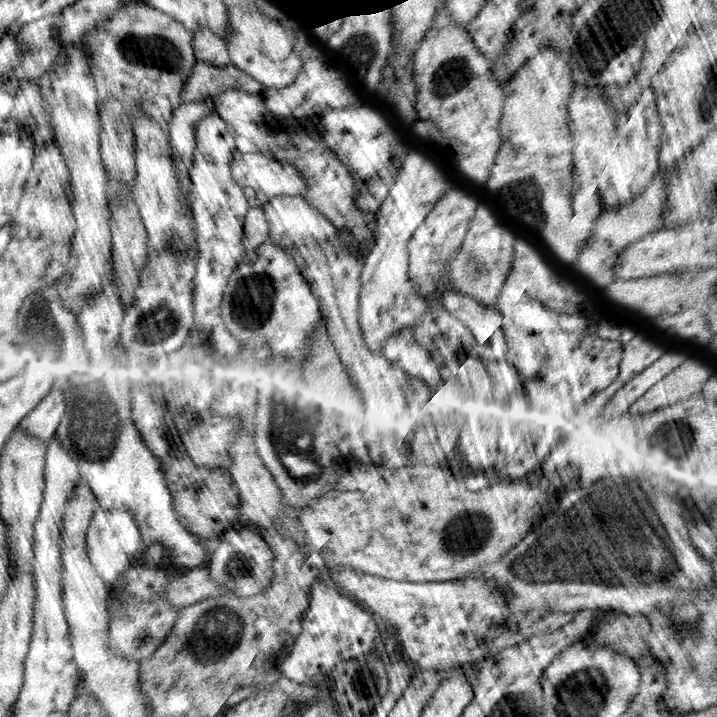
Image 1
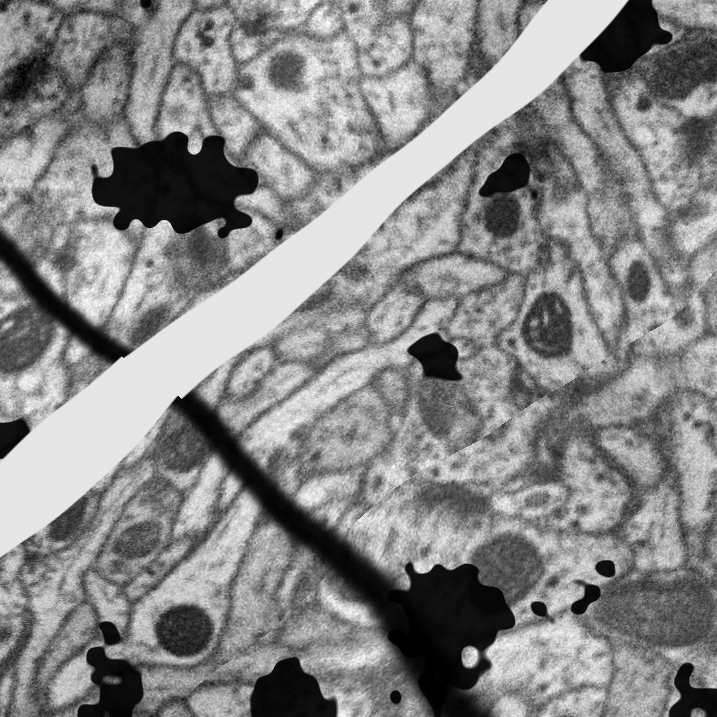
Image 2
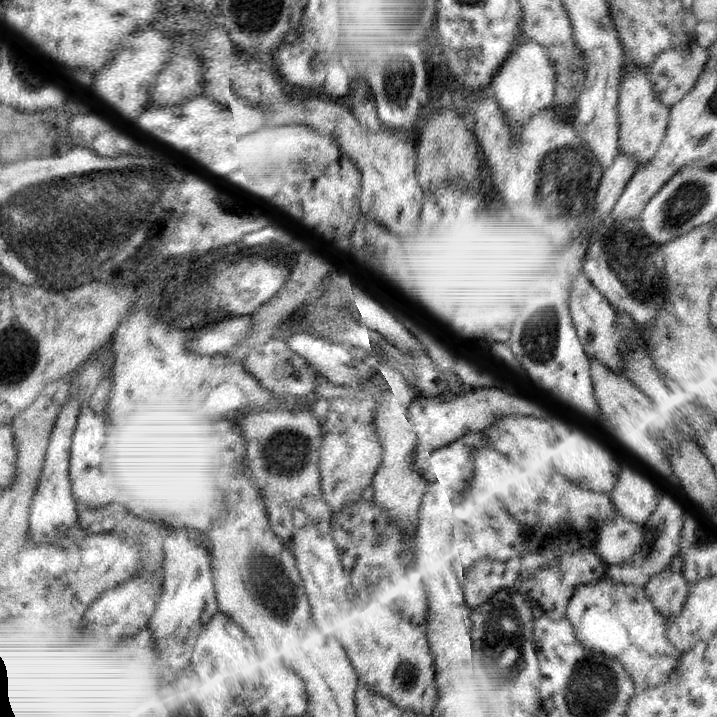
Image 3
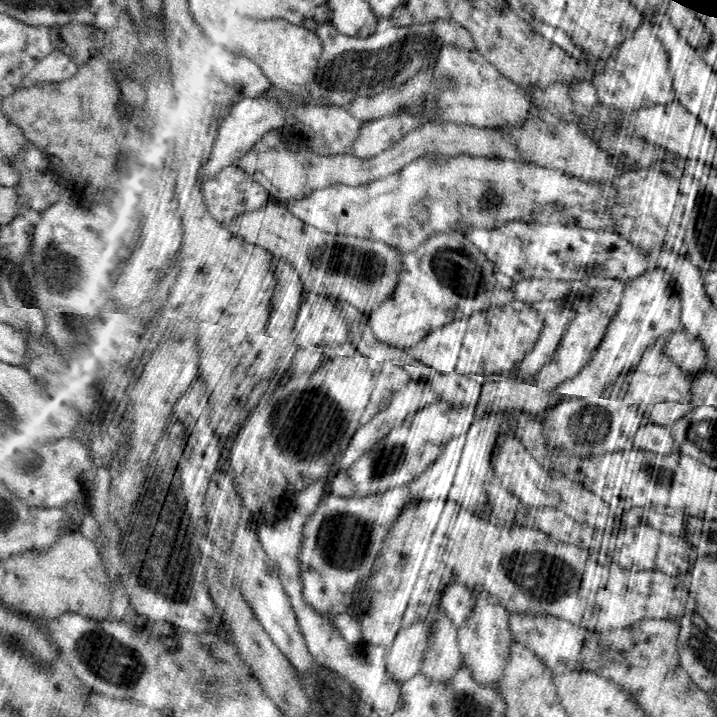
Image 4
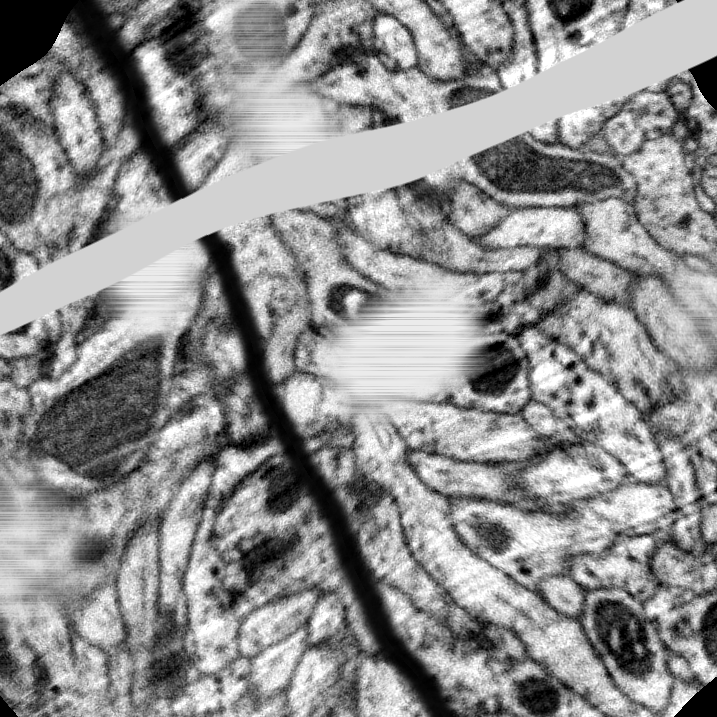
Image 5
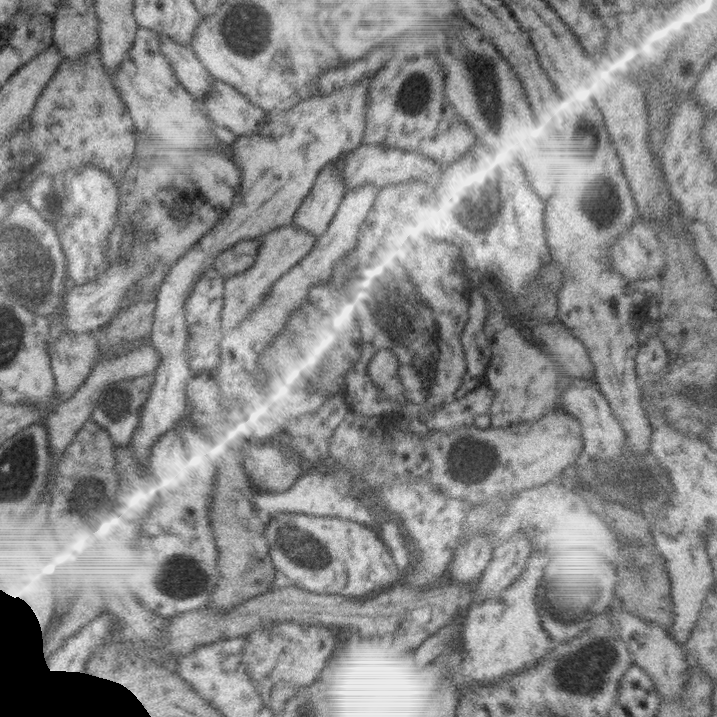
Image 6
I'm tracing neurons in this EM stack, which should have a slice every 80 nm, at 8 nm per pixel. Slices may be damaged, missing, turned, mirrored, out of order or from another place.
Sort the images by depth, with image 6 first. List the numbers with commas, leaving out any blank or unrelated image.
6, 2, 3, 1, 5, 4

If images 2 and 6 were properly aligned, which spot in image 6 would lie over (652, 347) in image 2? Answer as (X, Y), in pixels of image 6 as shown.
(565, 237)

